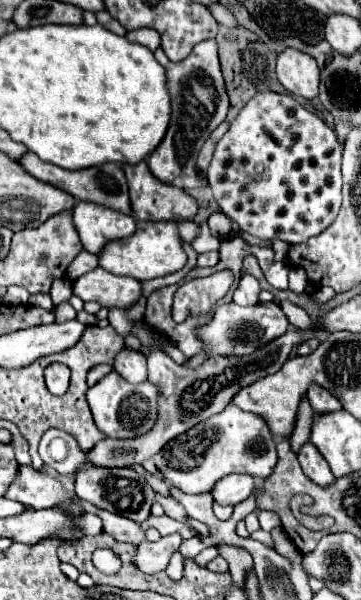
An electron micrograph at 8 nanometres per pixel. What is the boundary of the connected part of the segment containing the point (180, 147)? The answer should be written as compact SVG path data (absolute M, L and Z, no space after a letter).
M215 40L199 42L193 48L191 56L187 56L187 60L181 60L181 62L171 62L161 48L155 50L155 58L167 70L173 116L171 116L171 124L163 142L147 158L147 166L157 180L171 186L177 186L177 188L207 186L205 178L199 180L195 158L205 138L225 120L229 110L229 100L227 100L227 92L225 92L225 84L223 84L223 76L219 68L219 58L217 58L217 42Z

